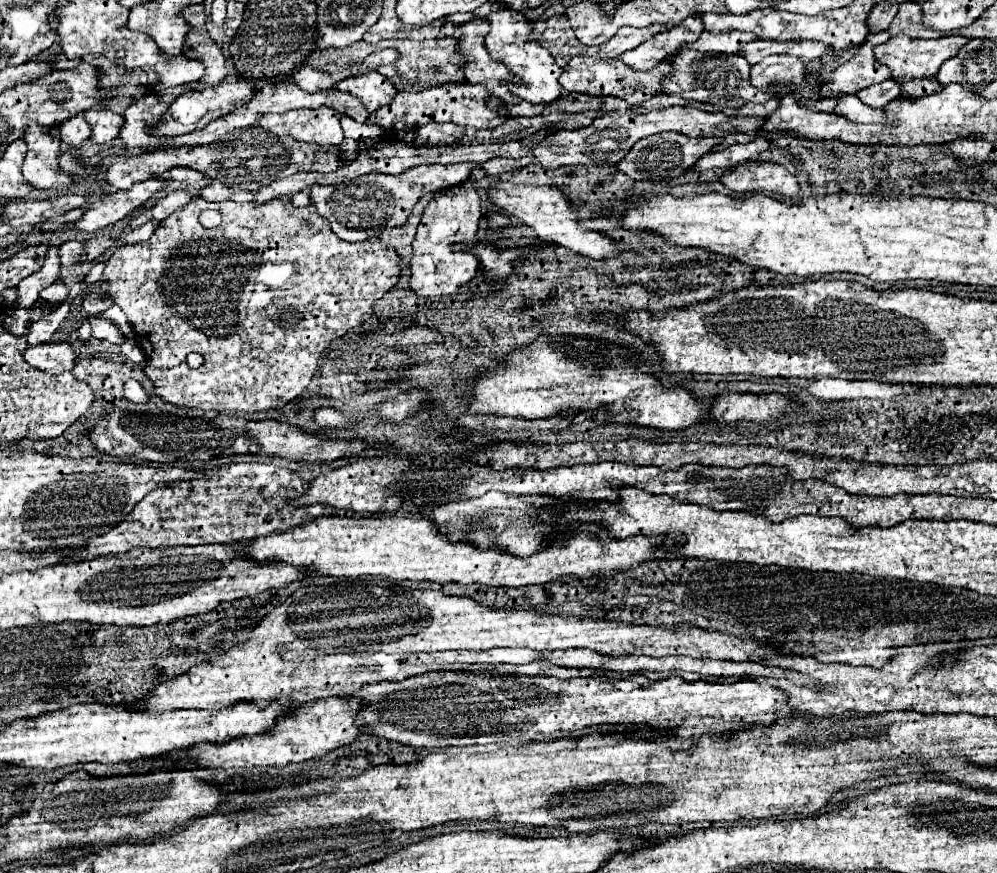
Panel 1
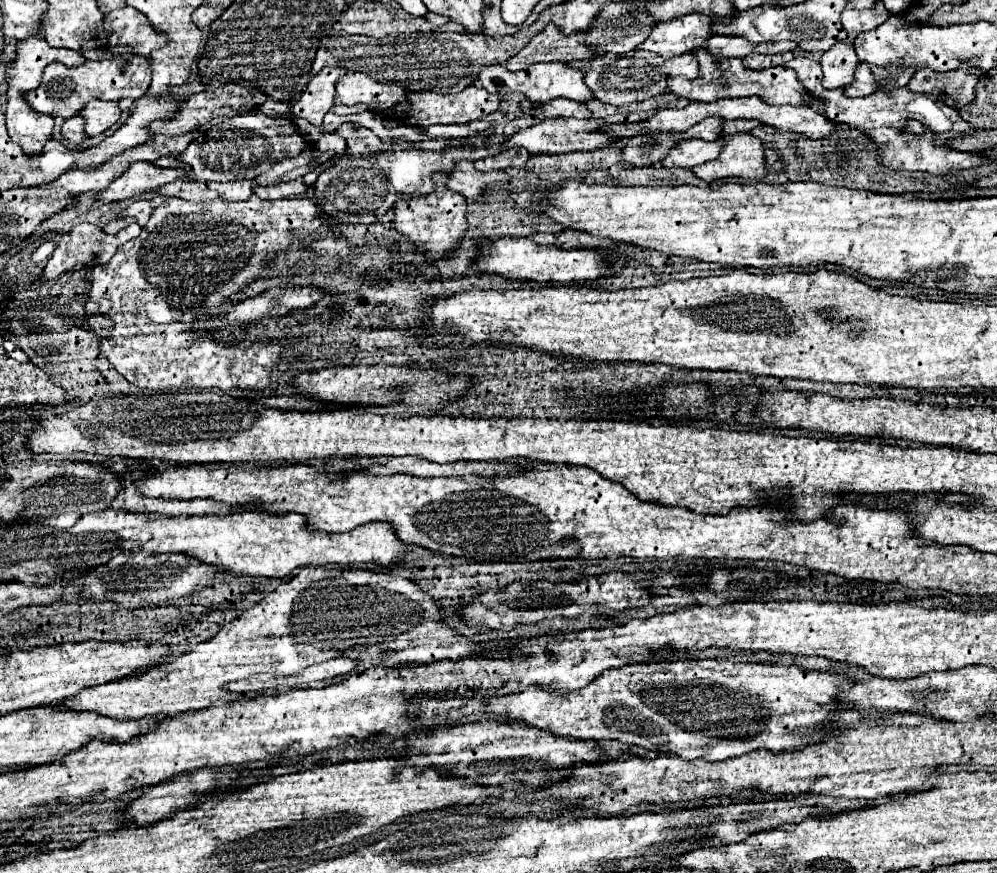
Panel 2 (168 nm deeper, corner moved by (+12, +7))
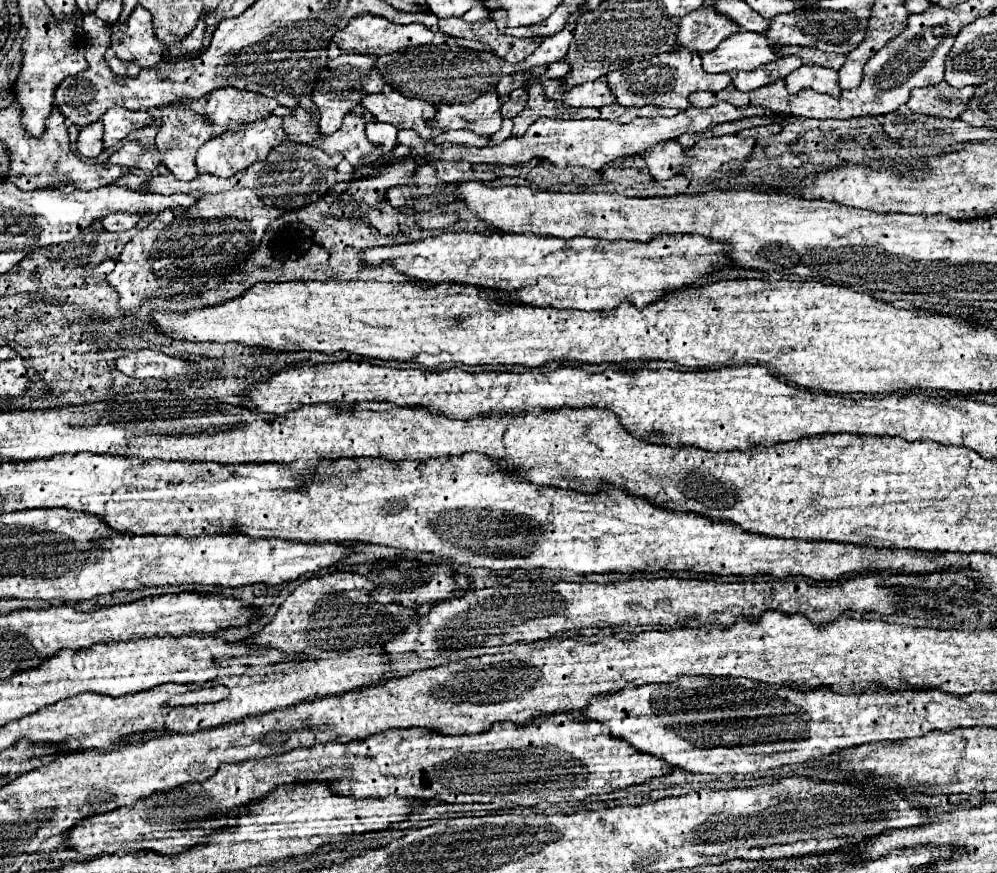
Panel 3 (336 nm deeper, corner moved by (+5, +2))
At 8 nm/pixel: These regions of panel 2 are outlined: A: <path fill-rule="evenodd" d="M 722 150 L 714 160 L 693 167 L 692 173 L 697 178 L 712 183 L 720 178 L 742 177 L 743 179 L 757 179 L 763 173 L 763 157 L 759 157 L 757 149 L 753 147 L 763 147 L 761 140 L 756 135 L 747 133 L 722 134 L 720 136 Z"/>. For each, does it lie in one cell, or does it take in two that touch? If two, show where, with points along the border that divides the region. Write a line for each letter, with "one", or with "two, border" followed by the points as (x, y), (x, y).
A: one

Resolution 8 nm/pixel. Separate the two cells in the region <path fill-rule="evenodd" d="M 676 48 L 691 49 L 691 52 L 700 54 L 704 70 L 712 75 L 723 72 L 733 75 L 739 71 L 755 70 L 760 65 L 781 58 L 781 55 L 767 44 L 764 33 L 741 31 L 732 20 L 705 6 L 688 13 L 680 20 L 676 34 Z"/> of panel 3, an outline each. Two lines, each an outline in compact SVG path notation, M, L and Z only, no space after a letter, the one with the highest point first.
M701 7L688 13L680 20L676 34L676 48L691 49L691 52L705 54L712 52L720 42L741 31L732 20L721 16L711 7Z
M736 31L720 42L712 52L701 54L704 70L712 75L755 70L760 65L779 60L781 55L767 44L764 33Z

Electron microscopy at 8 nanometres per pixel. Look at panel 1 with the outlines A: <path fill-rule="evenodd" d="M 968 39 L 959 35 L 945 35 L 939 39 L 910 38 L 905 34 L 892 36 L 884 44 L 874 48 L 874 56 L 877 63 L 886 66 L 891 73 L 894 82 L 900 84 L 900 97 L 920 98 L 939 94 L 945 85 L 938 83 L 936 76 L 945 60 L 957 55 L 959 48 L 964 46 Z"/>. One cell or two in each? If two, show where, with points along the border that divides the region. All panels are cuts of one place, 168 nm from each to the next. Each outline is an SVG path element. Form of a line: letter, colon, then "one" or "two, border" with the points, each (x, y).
A: two, border (935, 78), (918, 77), (900, 85)

